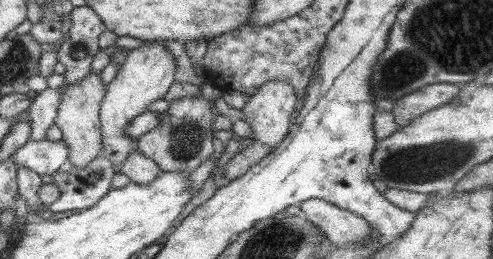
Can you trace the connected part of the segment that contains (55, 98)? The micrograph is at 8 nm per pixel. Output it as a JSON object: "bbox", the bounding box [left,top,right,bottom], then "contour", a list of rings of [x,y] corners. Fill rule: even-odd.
{"bbox":[31,88,64,141],"contour":[[[47,88],[33,100],[31,119],[33,121],[33,135],[31,140],[43,141],[48,137],[52,125],[57,125],[60,115],[64,88]]]}

